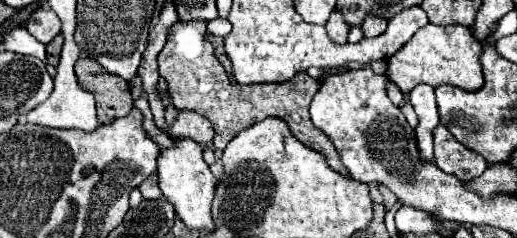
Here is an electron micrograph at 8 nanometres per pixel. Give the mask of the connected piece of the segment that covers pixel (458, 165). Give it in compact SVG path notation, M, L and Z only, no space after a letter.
M445 125L435 127L435 165L445 173L455 175L463 183L479 177L487 169L487 161L477 157L471 149L465 149L455 137L449 133Z

